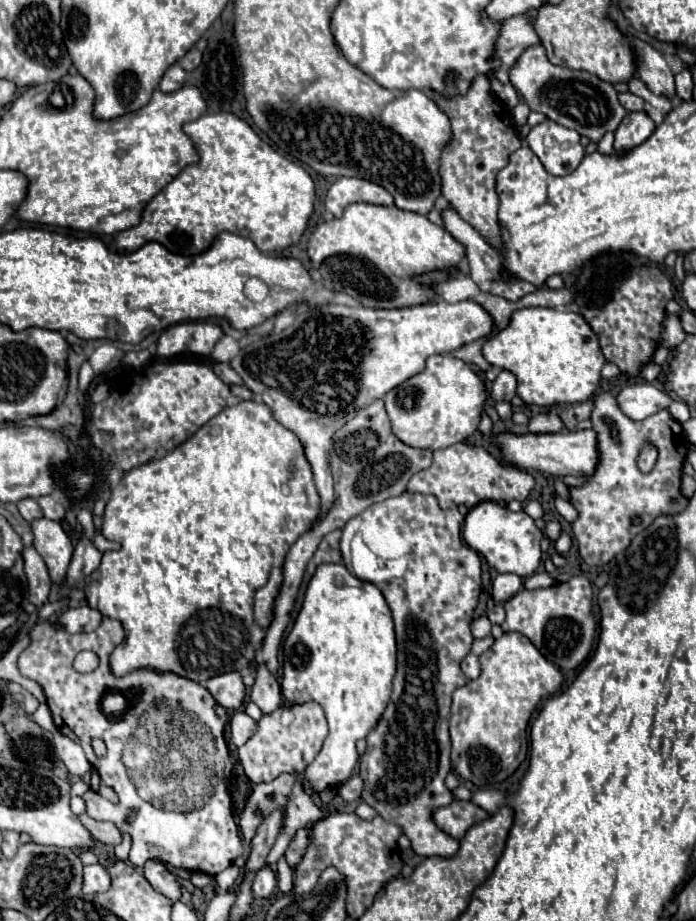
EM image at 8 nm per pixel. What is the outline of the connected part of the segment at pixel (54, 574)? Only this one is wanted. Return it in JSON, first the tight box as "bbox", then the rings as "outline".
{"bbox":[30,517,74,583],"outline":[[[46,517],[34,519],[30,525],[34,533],[34,549],[46,561],[52,583],[62,583],[74,551],[70,537],[64,533],[58,521]]]}

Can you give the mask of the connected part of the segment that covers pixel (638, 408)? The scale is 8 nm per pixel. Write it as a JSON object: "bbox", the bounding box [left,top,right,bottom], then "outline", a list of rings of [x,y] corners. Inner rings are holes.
{"bbox":[616,381,672,421],"outline":[[[632,381],[624,385],[616,395],[618,407],[632,421],[642,421],[658,409],[666,409],[672,403],[672,397],[646,381]]]}

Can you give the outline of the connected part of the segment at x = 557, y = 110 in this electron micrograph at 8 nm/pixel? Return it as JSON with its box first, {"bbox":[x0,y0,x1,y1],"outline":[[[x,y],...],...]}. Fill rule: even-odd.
{"bbox":[508,45,626,143],"outline":[[[542,45],[528,47],[512,65],[508,77],[532,111],[544,113],[548,119],[556,121],[566,129],[574,129],[580,135],[586,135],[594,143],[600,141],[606,131],[616,131],[626,115],[626,109],[620,105],[618,93],[610,83],[586,71],[552,65],[546,59],[546,51],[542,49]]]}

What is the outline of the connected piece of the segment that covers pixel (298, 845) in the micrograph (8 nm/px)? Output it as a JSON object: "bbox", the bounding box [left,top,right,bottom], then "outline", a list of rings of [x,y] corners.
{"bbox":[284,827,312,871],"outline":[[[306,827],[298,829],[296,835],[292,837],[288,849],[286,849],[286,855],[284,855],[292,871],[300,865],[300,861],[302,861],[302,857],[304,857],[310,843],[312,843],[312,829],[306,829]]]}

